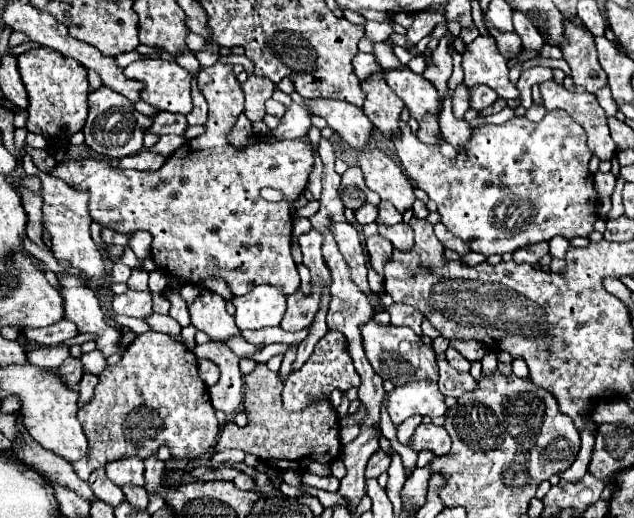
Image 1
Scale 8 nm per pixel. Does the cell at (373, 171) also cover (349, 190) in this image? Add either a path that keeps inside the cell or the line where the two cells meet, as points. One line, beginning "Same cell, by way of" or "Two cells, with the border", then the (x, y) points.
Two cells, with the border (357, 165), (362, 170), (366, 185), (377, 196), (380, 196), (381, 200)

